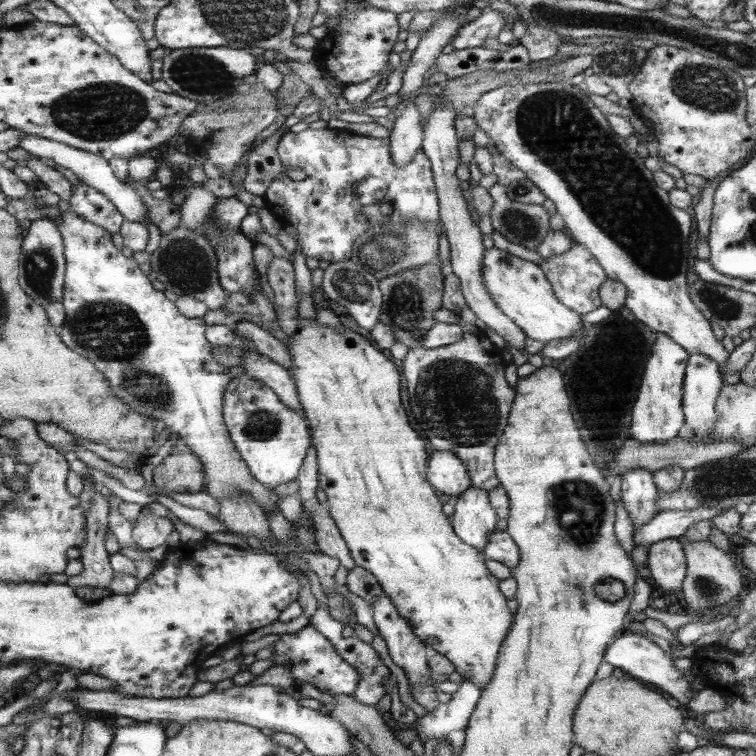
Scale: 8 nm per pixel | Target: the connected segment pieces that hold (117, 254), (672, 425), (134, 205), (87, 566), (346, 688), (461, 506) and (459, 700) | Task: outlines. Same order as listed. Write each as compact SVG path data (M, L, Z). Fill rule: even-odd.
M68 210L61 214L59 220L54 220L63 238L65 258L61 303L65 308L66 322L62 328L58 328L58 334L62 334L62 342L70 347L70 350L78 350L78 354L90 358L90 362L98 362L98 370L102 370L102 374L110 378L112 394L116 398L121 398L132 410L140 414L162 420L165 428L172 434L178 434L180 446L190 449L192 454L201 459L205 474L210 477L205 492L212 495L216 501L238 493L258 503L258 507L265 514L272 507L277 507L279 496L253 478L229 435L229 427L224 419L224 394L232 380L230 367L220 364L211 356L211 344L205 337L205 320L184 316L160 289L156 290L150 278L132 260L132 256L126 258L124 253L112 244L110 231L80 215L78 220L74 218L76 213Z
M655 331L656 340L652 343L652 352L648 357L643 379L639 388L637 399L632 409L631 425L629 431L633 439L640 442L666 442L678 436L680 428L684 426L682 407L682 378L686 366L686 349L680 346L668 334Z
M28 134L26 138L22 138L19 148L26 150L28 154L34 154L38 158L52 158L57 165L64 166L76 174L79 180L83 180L88 186L99 190L102 194L114 203L119 211L124 215L126 221L141 222L142 218L148 217L148 208L144 205L142 197L138 191L130 184L122 182L113 171L110 163L102 156L90 154L86 150L78 150L67 146L66 144L47 140L32 134Z
M96 492L92 497L86 527L86 542L79 550L78 559L83 569L80 574L69 578L66 584L76 588L78 586L97 586L109 588L115 577L113 568L109 564L109 553L105 548L106 531L109 530L109 502L106 497Z
M310 623L295 634L279 635L273 643L273 656L271 658L273 658L273 666L291 664L289 666L290 672L296 683L314 684L320 692L326 692L333 696L352 695L358 686L358 671L352 665L344 662L336 654L336 647L330 642L330 639L326 638Z
M470 486L470 490L464 491L456 500L454 514L450 517L453 530L462 542L484 552L499 520L497 511L489 502L489 495Z
M464 678L448 703L439 703L432 712L418 717L413 723L419 740L432 740L464 729L481 700L481 692L477 684Z

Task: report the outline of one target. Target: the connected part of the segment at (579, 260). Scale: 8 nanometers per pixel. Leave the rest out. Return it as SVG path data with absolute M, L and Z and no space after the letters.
M573 241L571 249L566 254L544 258L544 261L538 265L546 272L550 286L554 287L559 300L567 307L580 314L588 314L603 305L600 288L608 280L608 275L601 263L585 246Z

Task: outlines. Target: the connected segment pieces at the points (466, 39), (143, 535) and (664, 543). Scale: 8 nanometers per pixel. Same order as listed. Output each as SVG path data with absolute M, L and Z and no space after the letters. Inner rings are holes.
M485 10L480 18L464 24L458 30L458 36L449 46L453 51L462 51L468 48L481 47L488 38L497 38L498 31L505 27L502 12Z
M140 512L132 527L132 540L144 550L166 547L166 540L175 530L173 522L170 522L168 518L146 512Z
M666 538L650 545L646 567L650 569L654 587L657 587L665 598L671 598L674 592L681 590L687 573L682 541Z

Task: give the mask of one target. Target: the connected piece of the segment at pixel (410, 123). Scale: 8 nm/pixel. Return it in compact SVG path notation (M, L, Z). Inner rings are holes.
M413 102L407 104L394 120L389 140L392 162L397 166L406 166L422 147L424 132L420 118L418 107Z

